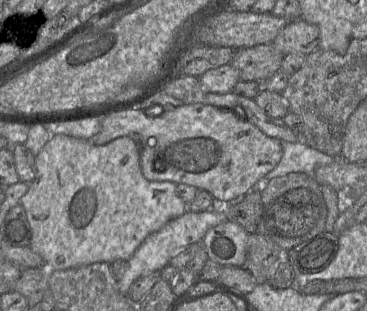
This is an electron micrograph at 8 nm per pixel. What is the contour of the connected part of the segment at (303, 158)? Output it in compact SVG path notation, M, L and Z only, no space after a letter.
M300 141L295 143L282 142L282 146L283 155L280 162L265 175L263 182L294 172L313 176L313 172L318 167L329 165L336 158L341 158L322 153Z

